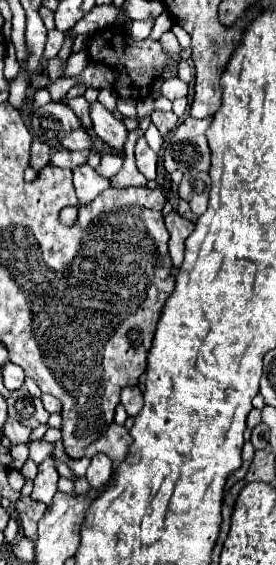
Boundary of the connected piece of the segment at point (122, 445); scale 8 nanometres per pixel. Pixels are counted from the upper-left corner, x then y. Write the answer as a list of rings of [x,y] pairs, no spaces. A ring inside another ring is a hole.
[[[112,423],[100,439],[96,439],[84,449],[84,457],[94,457],[94,453],[106,453],[114,461],[114,465],[118,465],[122,463],[122,459],[126,459],[130,443],[132,443],[130,431],[124,425]]]

